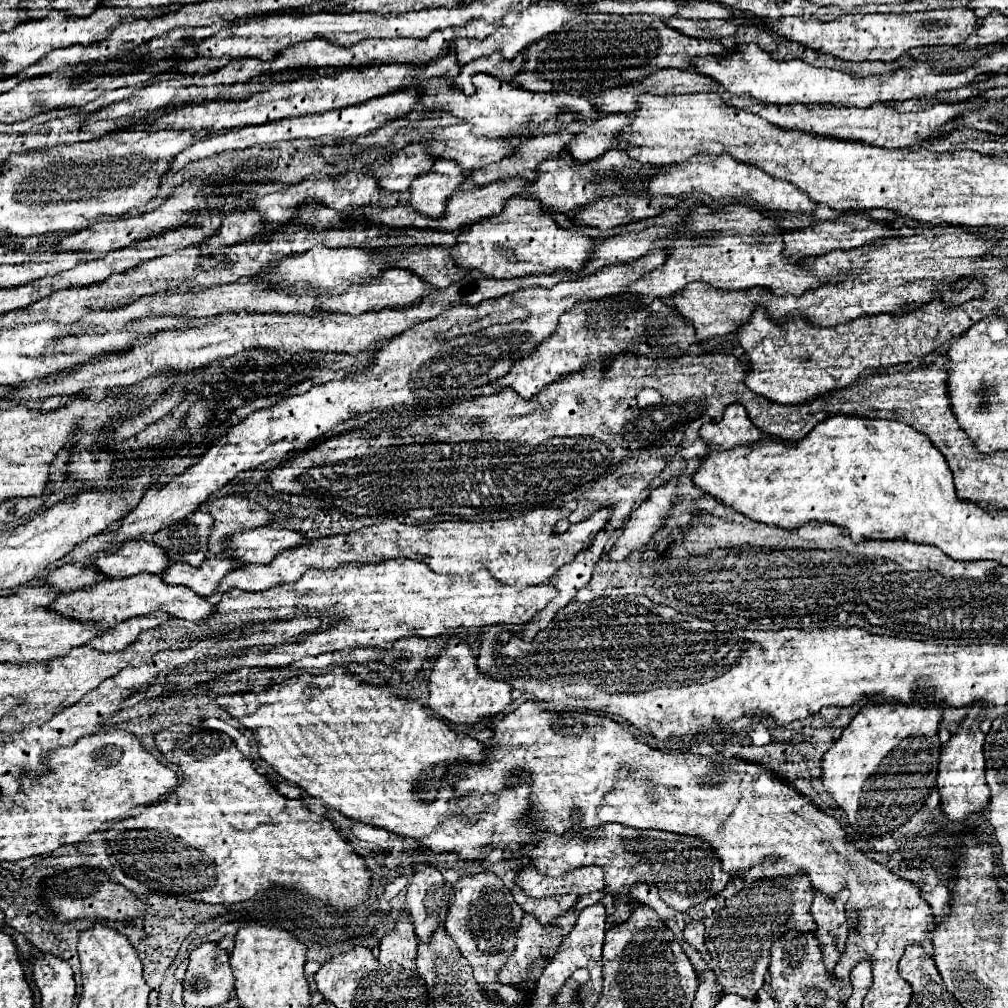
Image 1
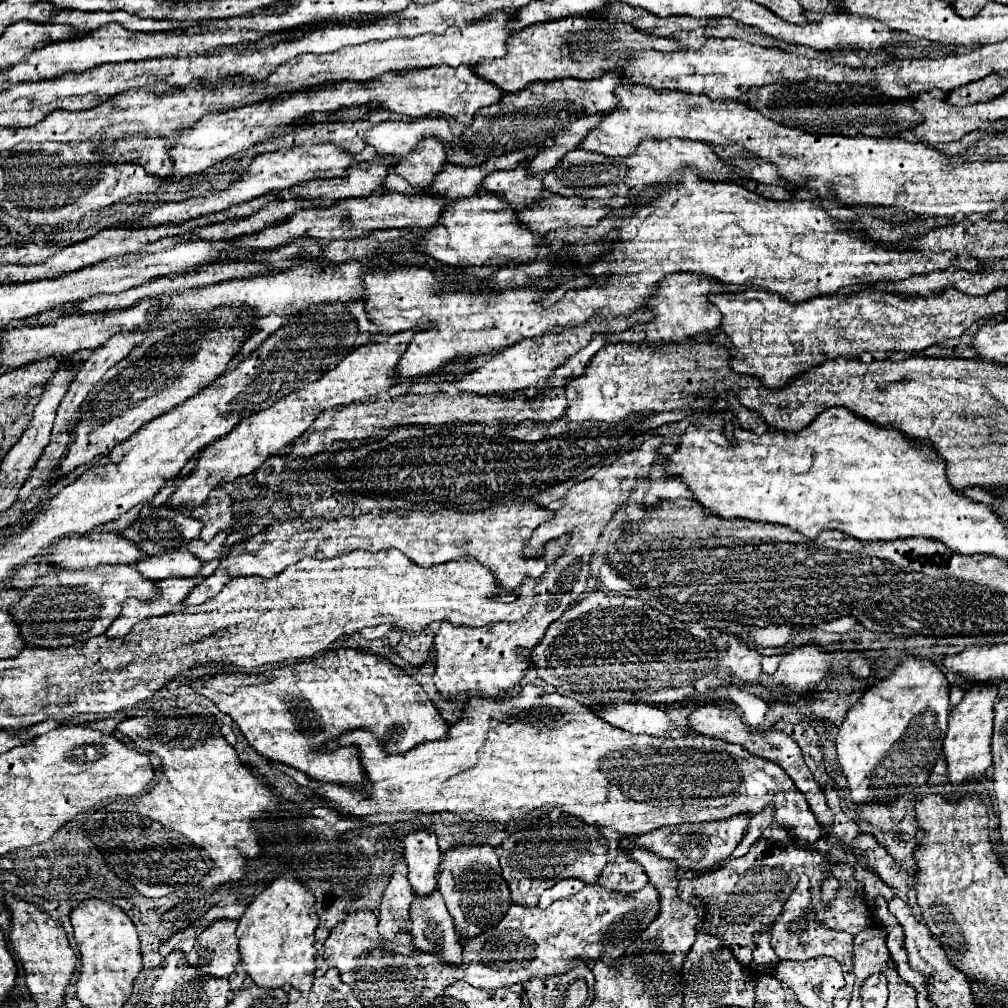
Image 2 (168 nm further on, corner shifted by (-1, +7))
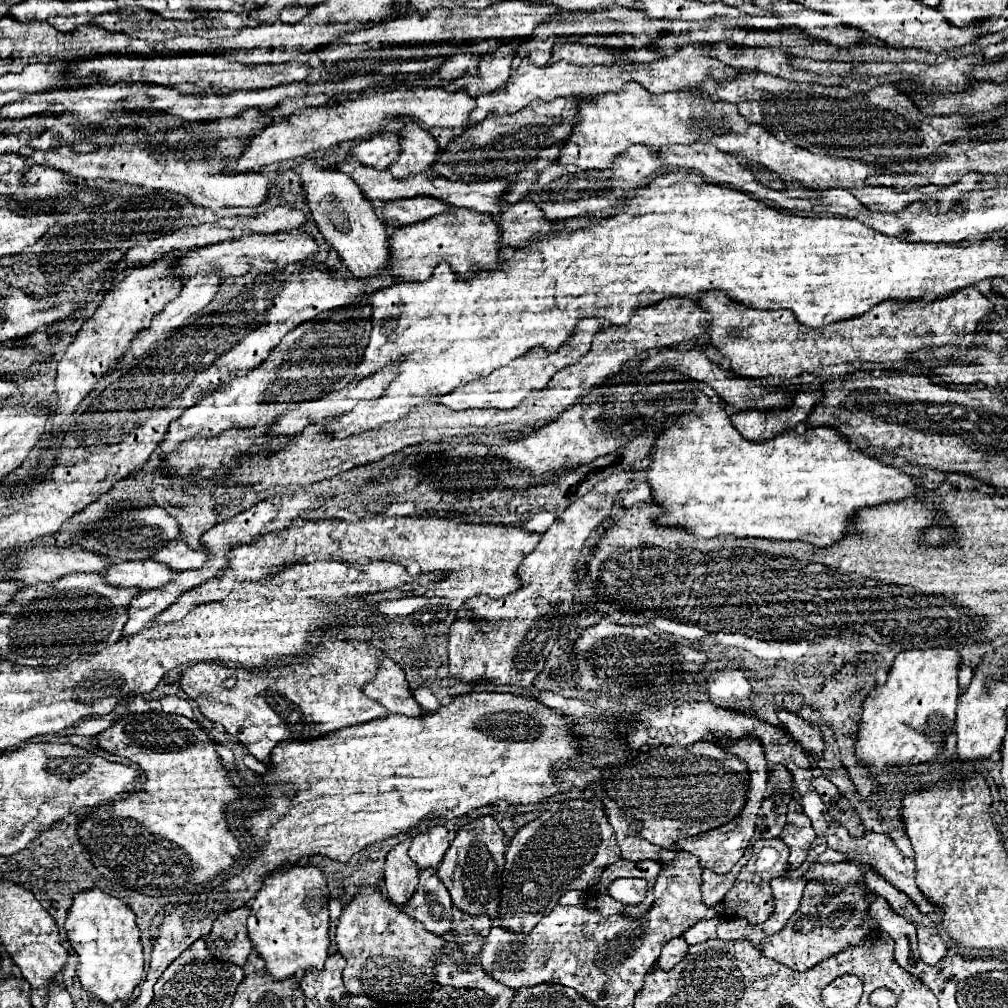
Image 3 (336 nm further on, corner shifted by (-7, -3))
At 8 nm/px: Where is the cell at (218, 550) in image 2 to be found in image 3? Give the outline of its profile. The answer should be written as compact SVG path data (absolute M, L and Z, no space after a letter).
M181 540L167 542L167 546L163 546L161 550L157 550L155 554L151 554L151 558L157 558L159 562L167 564L167 568L173 568L177 572L199 568L201 564L205 564L205 556L207 556L205 552L191 550Z

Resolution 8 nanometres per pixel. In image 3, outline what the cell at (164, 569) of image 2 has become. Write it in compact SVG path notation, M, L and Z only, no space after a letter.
M141 560L141 562L113 564L113 568L101 574L107 584L115 584L119 588L135 586L139 590L149 590L167 584L175 576L175 570L169 570L165 564L159 564L155 560Z

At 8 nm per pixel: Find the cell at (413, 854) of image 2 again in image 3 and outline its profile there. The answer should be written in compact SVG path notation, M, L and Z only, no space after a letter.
M433 826L427 832L419 832L411 840L409 858L419 868L439 866L449 848L449 830L445 826Z

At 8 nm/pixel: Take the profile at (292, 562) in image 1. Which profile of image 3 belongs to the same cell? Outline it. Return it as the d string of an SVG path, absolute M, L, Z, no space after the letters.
M377 514L369 520L357 520L357 524L341 524L341 520L319 520L319 522L303 522L293 524L281 532L271 532L261 536L259 540L251 544L235 546L237 552L237 576L241 578L255 578L263 580L265 576L271 576L273 572L279 572L291 564L297 562L297 558L305 558L309 554L325 554L333 556L345 562L397 562L403 566L419 564L419 570L425 572L443 572L444 578L439 581L439 591L427 591L425 597L444 597L455 602L451 608L459 608L467 598L473 598L477 594L487 594L491 598L503 598L519 588L517 580L517 566L521 560L535 550L537 542L541 540L539 534L529 534L525 528L511 528L511 526L497 526L497 524L467 524L461 516L423 516L423 518L397 518L397 516L383 516Z

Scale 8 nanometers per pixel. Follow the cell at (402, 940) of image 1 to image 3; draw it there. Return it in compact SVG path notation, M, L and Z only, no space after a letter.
M409 840L397 844L385 858L385 890L391 902L403 906L417 886L417 864L407 856Z

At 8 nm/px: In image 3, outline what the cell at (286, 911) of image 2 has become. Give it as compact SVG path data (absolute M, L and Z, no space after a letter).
M285 864L283 868L271 872L263 878L263 886L257 892L257 896L251 900L251 914L247 918L247 930L249 938L265 960L265 970L275 980L285 980L289 976L295 976L299 970L317 968L321 970L327 960L329 950L329 888L323 872L317 866L295 866Z

